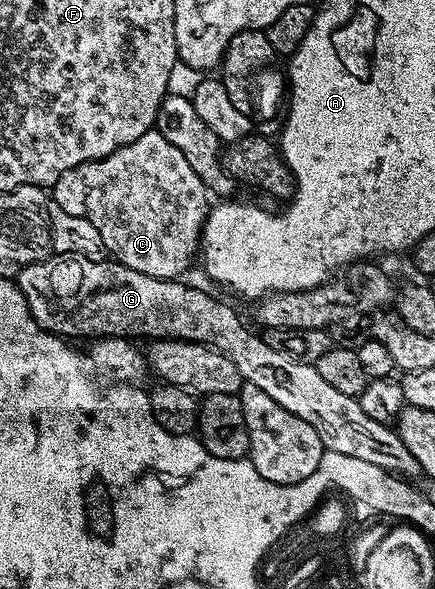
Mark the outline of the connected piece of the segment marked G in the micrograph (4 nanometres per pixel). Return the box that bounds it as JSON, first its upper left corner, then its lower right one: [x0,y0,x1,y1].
[16,253,419,477]

